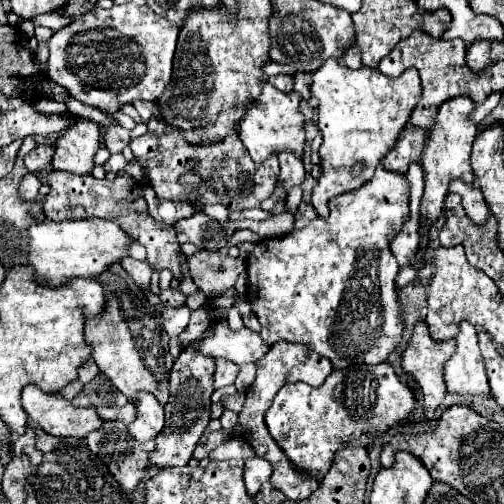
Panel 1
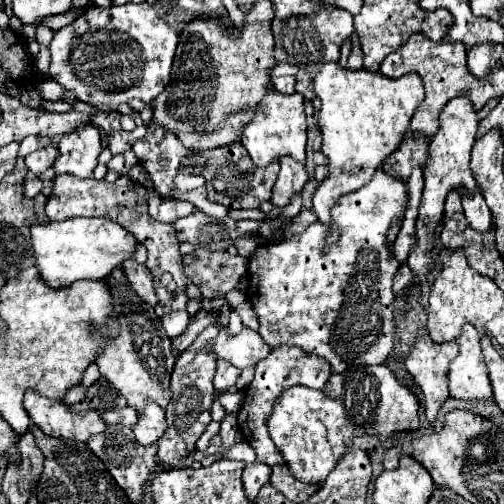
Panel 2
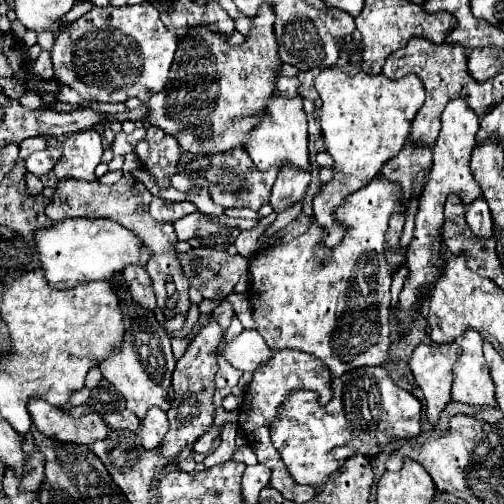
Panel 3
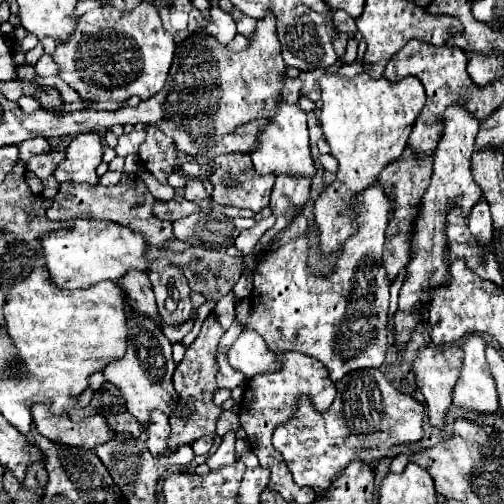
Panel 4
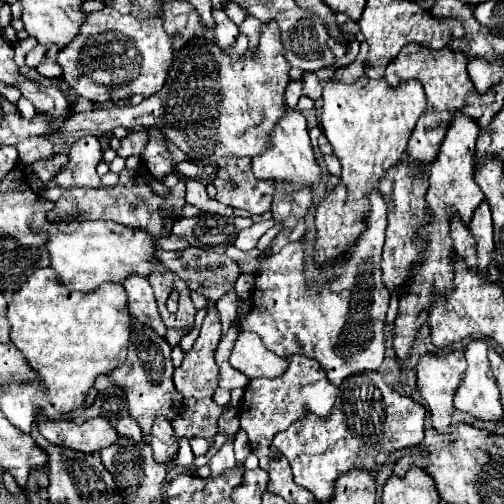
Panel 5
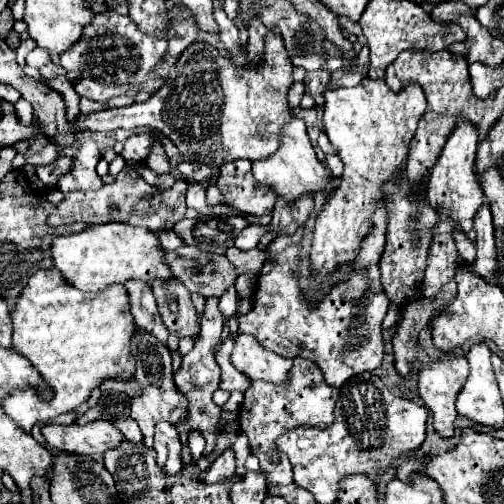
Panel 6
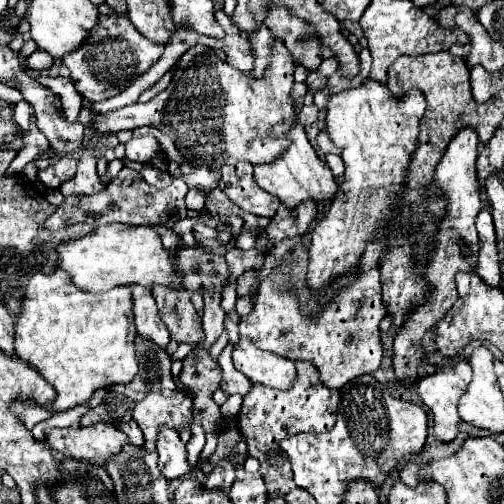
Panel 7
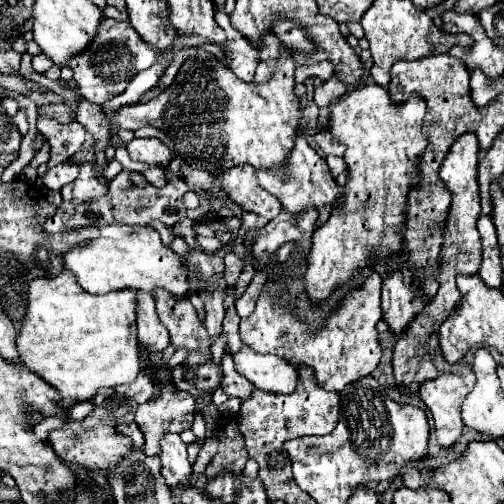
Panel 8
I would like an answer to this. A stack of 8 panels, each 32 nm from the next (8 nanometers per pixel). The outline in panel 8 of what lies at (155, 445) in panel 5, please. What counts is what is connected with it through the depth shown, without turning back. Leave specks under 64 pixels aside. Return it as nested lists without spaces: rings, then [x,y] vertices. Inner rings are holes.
[[[166,434],[160,442],[162,446],[162,476],[168,488],[178,488],[188,484],[192,476],[192,464],[188,462],[186,444],[180,440],[178,434]]]

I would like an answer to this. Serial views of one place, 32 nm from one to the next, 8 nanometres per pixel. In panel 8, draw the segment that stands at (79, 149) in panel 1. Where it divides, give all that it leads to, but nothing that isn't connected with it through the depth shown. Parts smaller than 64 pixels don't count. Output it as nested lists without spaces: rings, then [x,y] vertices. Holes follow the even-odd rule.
[[[82,162],[80,164],[80,174],[78,178],[62,188],[62,198],[64,200],[74,200],[74,202],[88,202],[88,200],[98,200],[108,192],[108,186],[102,186],[94,178],[94,164],[92,162]]]

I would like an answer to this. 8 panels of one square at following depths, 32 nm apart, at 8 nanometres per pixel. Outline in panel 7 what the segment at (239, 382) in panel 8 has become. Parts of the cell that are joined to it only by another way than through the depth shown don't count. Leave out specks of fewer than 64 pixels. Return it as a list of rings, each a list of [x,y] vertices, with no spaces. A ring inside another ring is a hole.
[[[228,344],[228,346],[224,348],[224,352],[220,354],[220,358],[218,358],[218,364],[220,364],[220,368],[222,368],[222,384],[220,384],[220,388],[222,388],[224,392],[228,392],[228,394],[246,396],[246,394],[250,392],[250,388],[252,388],[252,382],[250,382],[244,374],[236,372],[230,354],[232,354],[232,346]]]

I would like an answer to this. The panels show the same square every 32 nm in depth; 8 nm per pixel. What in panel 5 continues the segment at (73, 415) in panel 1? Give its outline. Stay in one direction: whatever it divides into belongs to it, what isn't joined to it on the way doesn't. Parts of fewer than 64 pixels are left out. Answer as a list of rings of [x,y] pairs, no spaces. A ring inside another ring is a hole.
[[[94,418],[84,424],[74,424],[68,420],[38,420],[38,428],[50,444],[80,450],[84,454],[96,454],[106,446],[116,444],[120,438],[106,418]]]

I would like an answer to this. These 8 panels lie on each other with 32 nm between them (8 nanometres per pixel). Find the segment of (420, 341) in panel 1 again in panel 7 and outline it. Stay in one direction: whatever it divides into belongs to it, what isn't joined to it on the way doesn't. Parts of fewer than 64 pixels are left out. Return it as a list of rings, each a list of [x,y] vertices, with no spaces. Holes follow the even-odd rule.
[[[456,360],[454,368],[436,368],[436,374],[422,378],[418,384],[418,394],[432,412],[434,434],[440,442],[448,444],[458,436],[458,400],[468,390],[470,380],[470,364]]]

